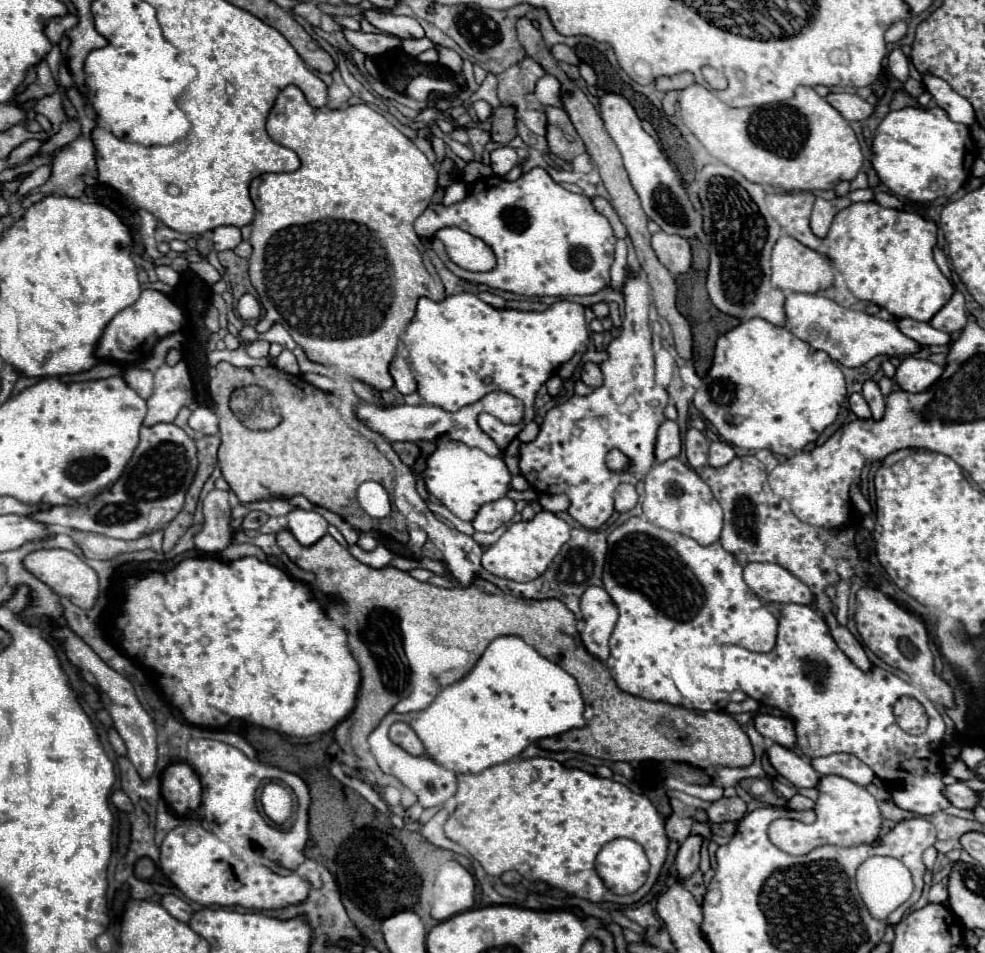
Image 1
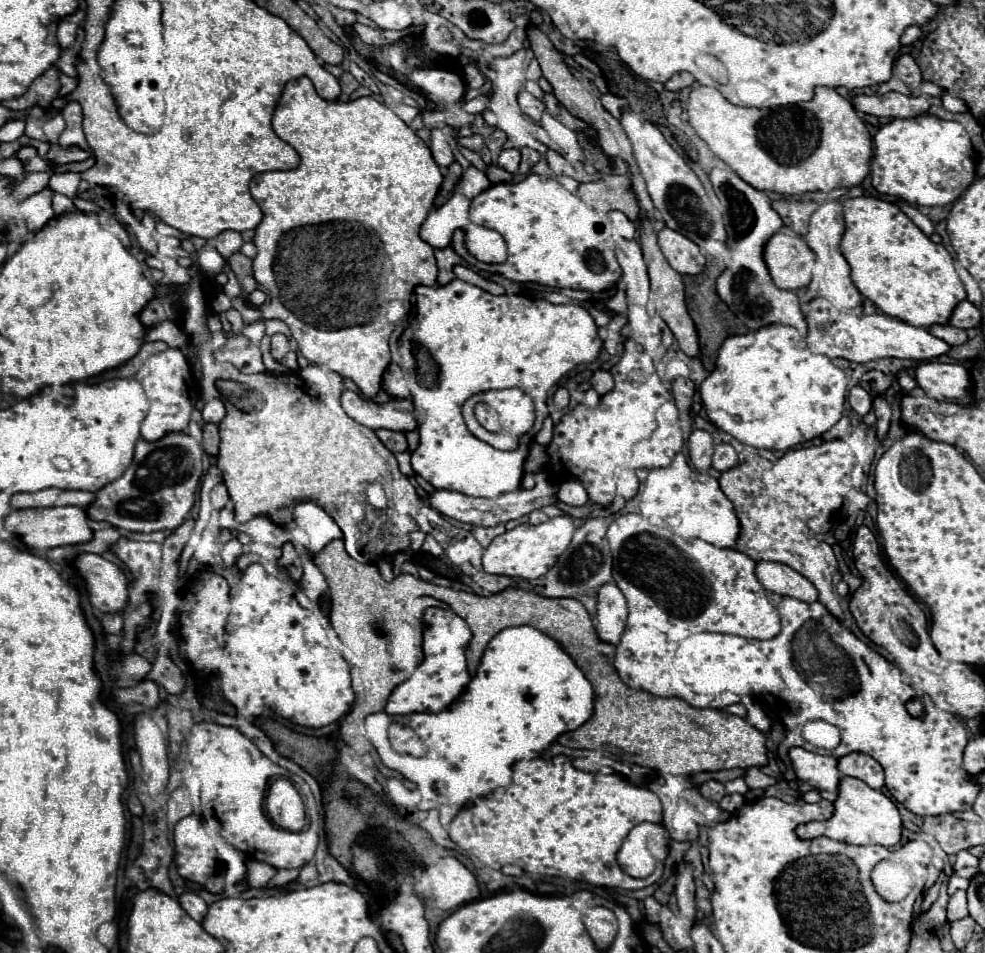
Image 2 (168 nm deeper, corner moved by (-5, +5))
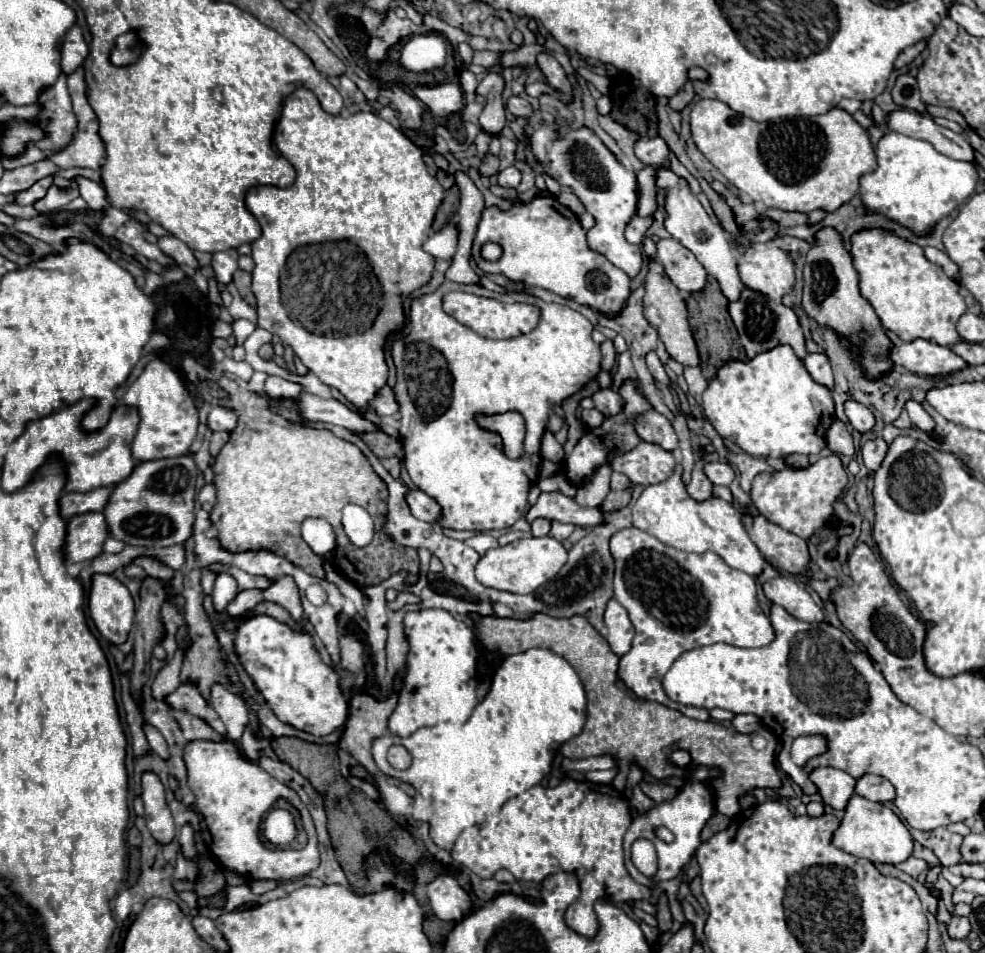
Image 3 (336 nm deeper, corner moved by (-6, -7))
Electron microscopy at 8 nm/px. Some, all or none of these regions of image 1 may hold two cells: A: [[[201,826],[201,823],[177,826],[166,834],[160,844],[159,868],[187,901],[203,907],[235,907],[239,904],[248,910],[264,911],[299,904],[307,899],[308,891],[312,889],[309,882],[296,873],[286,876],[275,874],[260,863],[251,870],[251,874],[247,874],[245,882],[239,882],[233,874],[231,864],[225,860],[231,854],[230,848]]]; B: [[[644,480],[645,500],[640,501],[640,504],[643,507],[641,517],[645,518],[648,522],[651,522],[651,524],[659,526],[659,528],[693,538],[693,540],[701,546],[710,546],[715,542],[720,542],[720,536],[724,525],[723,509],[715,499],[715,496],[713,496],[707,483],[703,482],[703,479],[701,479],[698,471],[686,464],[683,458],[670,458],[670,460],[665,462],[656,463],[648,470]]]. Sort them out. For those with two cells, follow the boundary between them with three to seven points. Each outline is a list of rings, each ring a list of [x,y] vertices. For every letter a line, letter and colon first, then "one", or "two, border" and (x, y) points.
A: one
B: one

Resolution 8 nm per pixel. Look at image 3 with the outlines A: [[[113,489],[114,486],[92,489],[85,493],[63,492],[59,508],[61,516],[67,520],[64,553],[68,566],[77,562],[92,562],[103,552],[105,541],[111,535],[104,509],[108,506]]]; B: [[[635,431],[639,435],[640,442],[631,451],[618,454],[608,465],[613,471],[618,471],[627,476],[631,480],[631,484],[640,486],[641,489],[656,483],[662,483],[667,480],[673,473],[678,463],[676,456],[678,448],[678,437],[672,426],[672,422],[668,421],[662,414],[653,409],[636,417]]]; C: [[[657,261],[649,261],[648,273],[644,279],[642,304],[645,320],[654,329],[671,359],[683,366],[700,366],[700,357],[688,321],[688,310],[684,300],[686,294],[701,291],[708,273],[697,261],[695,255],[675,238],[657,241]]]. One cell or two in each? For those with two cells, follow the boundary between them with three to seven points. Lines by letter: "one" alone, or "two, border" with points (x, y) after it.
A: two, border (103, 512), (82, 512), (71, 516), (67, 520)
B: two, border (640, 441), (658, 444), (662, 448), (675, 453)
C: two, border (657, 260), (669, 280), (684, 295)

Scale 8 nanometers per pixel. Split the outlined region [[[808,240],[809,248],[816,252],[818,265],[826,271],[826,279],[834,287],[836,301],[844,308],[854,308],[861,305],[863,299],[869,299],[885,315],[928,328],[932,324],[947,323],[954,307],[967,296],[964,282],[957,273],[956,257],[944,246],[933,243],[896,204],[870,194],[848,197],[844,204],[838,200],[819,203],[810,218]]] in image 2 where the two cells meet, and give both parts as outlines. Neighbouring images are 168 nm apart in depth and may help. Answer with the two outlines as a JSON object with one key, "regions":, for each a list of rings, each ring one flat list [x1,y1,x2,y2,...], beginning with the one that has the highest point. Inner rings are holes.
{"regions":[[[869,195,863,197,848,197,843,207,843,218,845,228,840,240,839,250,842,257,848,263,849,267,849,278,853,287,860,293,862,299,869,299,872,301,885,315,890,317,896,317,901,321,906,321,909,325,915,325,915,327,928,328,929,325,936,323,947,323,948,317,952,314,954,307,956,307,959,301,962,301,967,296,967,291,962,282,960,274,957,273,957,262,956,257,952,256,949,251,942,245,933,243,929,238,929,235,924,233,918,225,913,223,903,211,900,211,896,204,885,201,884,199,878,199]],[[827,200,819,203,814,214,811,215,809,222,809,248,816,252,818,265,826,271,826,279,828,283,832,283,834,287,834,297,844,308,854,308,861,305,862,298,860,293,856,291,849,278,849,267,842,254,840,254,839,244,845,228,843,218,843,207,845,204,838,200]]]}

